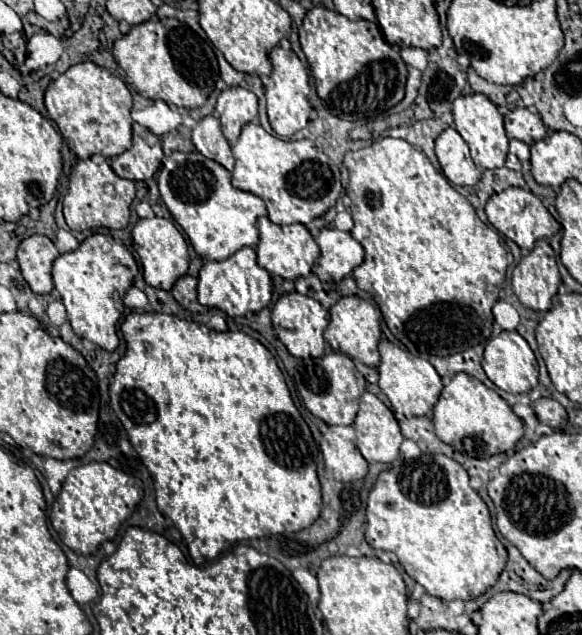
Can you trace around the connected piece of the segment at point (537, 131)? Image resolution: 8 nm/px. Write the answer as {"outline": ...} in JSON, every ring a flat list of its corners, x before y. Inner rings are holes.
{"outline":[[514,108,504,120,506,120,508,138,516,138,526,144,534,144,542,140,548,132,542,118,528,108]]}

